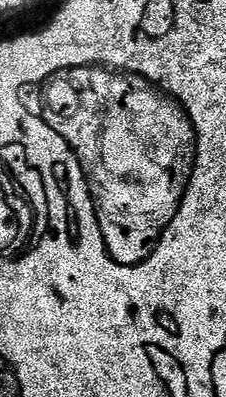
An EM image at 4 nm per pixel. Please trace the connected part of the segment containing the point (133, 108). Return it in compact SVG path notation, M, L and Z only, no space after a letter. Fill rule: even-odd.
M100 59L80 61L77 65L57 65L57 69L49 69L49 73L45 73L45 77L37 77L33 81L21 81L21 85L17 85L17 102L27 116L33 117L40 124L46 124L57 137L60 137L62 143L67 143L67 147L71 147L71 155L75 155L75 159L79 159L79 167L83 171L85 182L89 185L87 195L90 196L93 206L97 208L97 222L111 261L127 270L144 268L153 257L157 256L162 245L165 245L176 217L181 217L185 202L188 200L189 189L199 171L203 134L198 126L198 110L190 109L186 100L181 96L169 94L166 84L155 78L154 75L149 75L147 71L141 71L138 67L131 67L123 63L106 63Z

